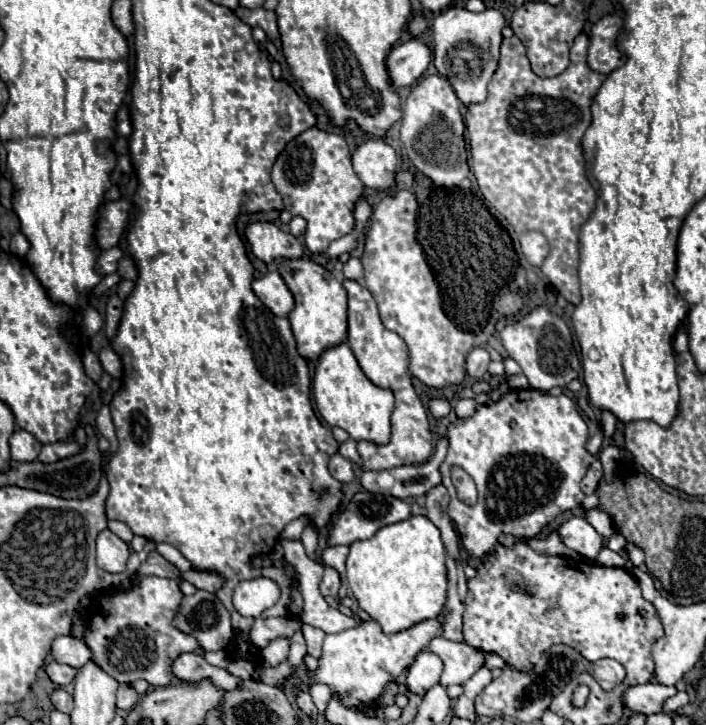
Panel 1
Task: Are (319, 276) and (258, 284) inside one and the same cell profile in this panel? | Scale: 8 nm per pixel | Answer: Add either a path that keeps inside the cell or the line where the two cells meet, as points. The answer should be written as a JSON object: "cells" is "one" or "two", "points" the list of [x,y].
{"cells":"two","points":[[275,266],[281,272],[287,287],[289,287],[295,298],[295,308],[289,313],[288,318]]}

